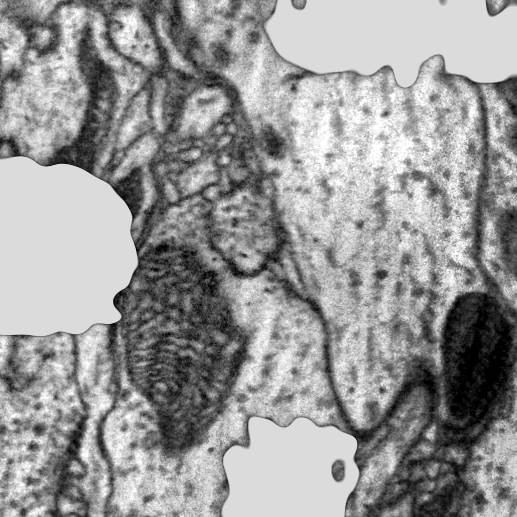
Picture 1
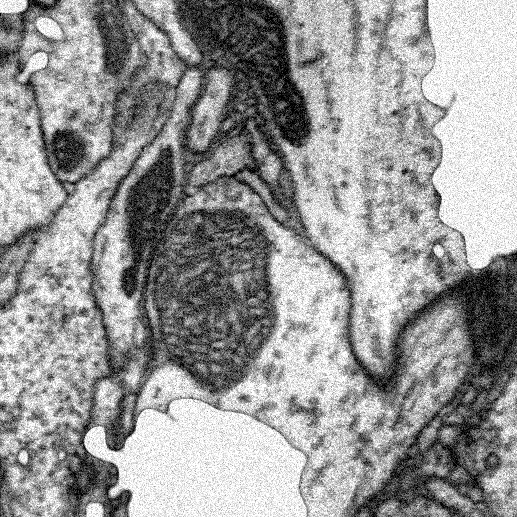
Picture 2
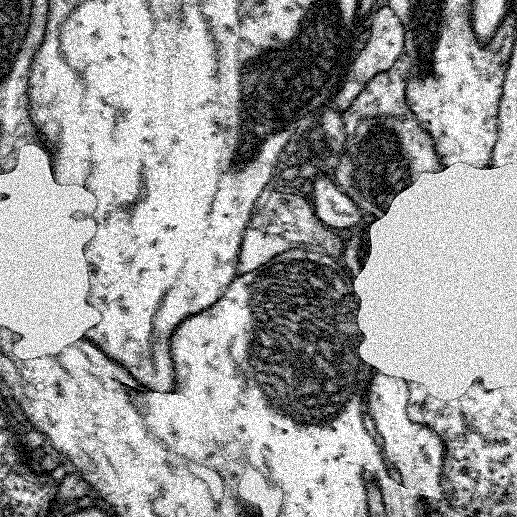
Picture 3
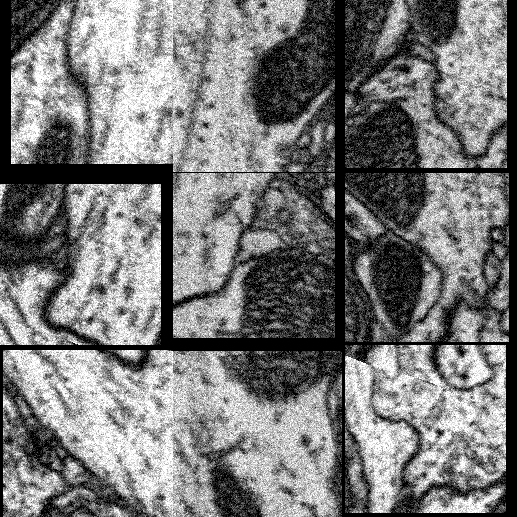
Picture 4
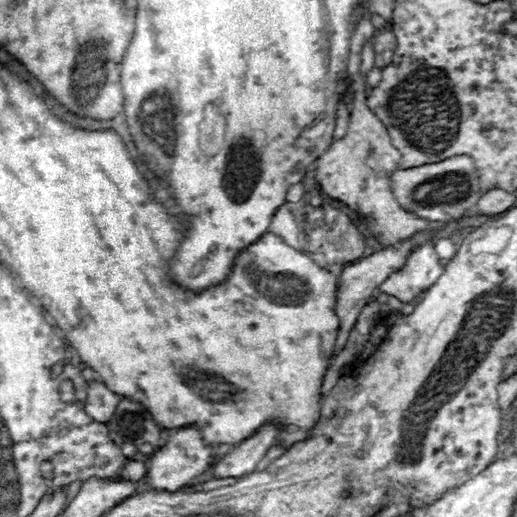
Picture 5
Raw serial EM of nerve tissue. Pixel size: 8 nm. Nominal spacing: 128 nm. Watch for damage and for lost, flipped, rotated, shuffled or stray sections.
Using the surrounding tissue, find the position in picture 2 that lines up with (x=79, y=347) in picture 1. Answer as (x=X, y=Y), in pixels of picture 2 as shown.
(x=100, y=325)

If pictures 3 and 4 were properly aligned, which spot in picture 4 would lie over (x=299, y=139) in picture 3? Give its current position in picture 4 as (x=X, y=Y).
(x=306, y=138)

